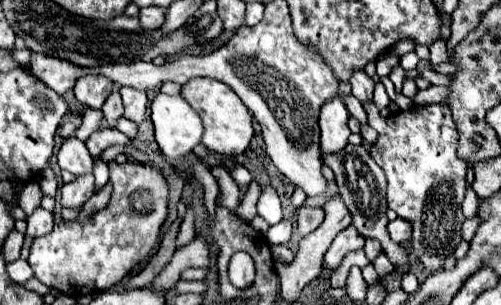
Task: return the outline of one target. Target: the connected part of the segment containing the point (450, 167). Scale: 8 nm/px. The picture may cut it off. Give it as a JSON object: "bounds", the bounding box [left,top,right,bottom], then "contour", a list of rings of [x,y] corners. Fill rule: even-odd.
{"bounds":[365,102,467,272],"contour":[[[373,102],[365,104],[365,110],[367,110],[367,116],[369,116],[367,124],[379,132],[377,142],[371,146],[371,156],[373,156],[373,160],[383,168],[383,172],[385,172],[385,176],[387,176],[387,206],[389,206],[391,210],[395,210],[399,218],[411,222],[411,226],[413,226],[413,236],[411,236],[411,250],[413,250],[413,254],[421,260],[421,264],[423,264],[429,272],[437,272],[437,270],[443,268],[443,262],[445,262],[449,256],[453,256],[457,244],[463,240],[463,236],[461,236],[461,224],[465,222],[465,216],[463,216],[463,212],[461,212],[461,202],[463,202],[465,192],[467,192],[467,164],[465,164],[461,158],[457,158],[457,128],[455,128],[455,122],[453,122],[453,118],[451,118],[451,110],[445,108],[445,104],[429,104],[429,106],[425,106],[425,108],[413,106],[409,112],[395,112],[395,114],[391,114],[389,118],[381,118],[379,112],[377,112],[377,106],[375,106]]]}

